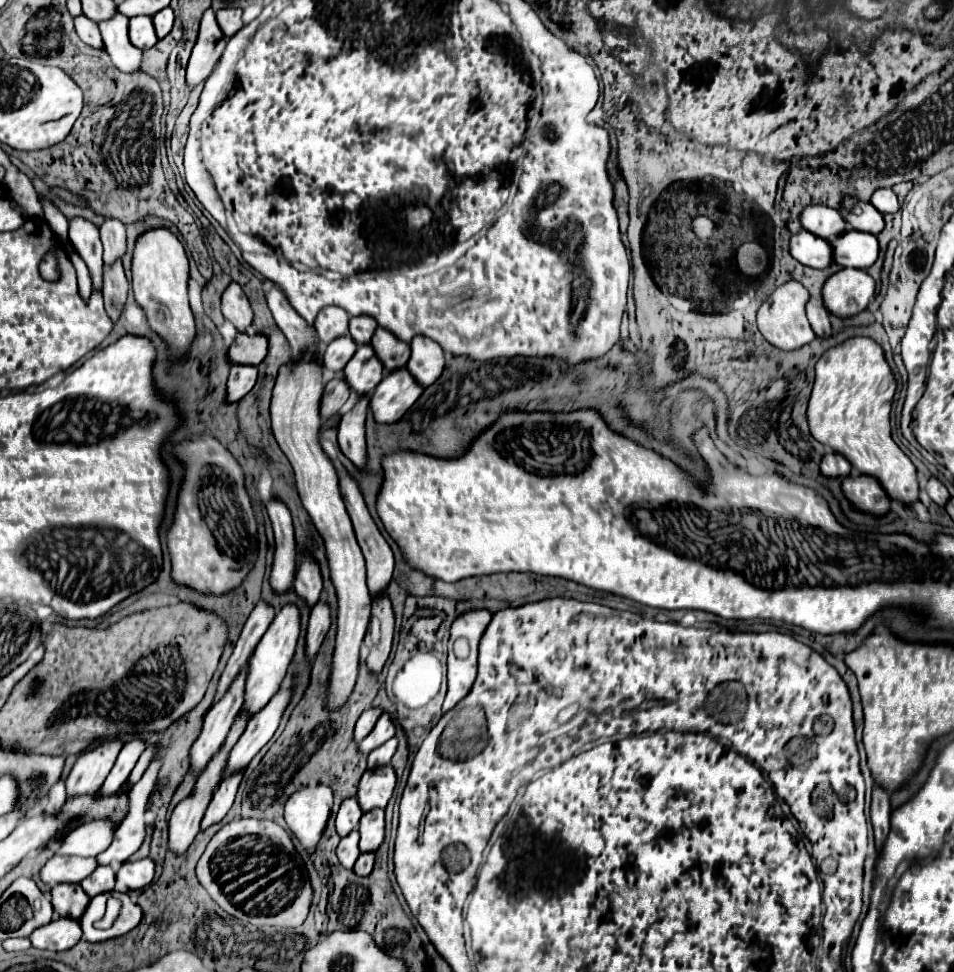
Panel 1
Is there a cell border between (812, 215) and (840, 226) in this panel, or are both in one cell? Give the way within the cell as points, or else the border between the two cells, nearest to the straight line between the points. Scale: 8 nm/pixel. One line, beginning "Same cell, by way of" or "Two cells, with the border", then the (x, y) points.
Same cell, by way of (814, 214)

